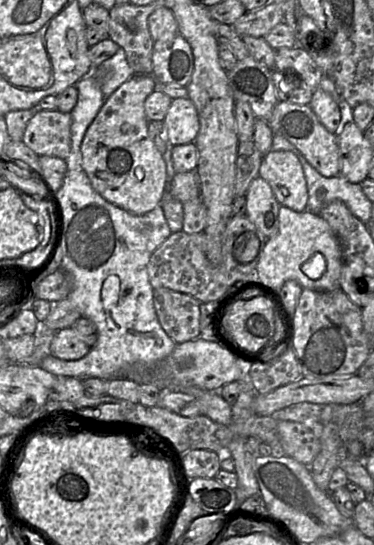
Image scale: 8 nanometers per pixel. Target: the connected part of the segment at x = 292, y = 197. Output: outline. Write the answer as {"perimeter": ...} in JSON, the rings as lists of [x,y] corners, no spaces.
{"perimeter":[[[274,151],[264,155],[259,176],[271,187],[282,206],[303,212],[309,199],[304,170],[298,157],[291,151]]]}

